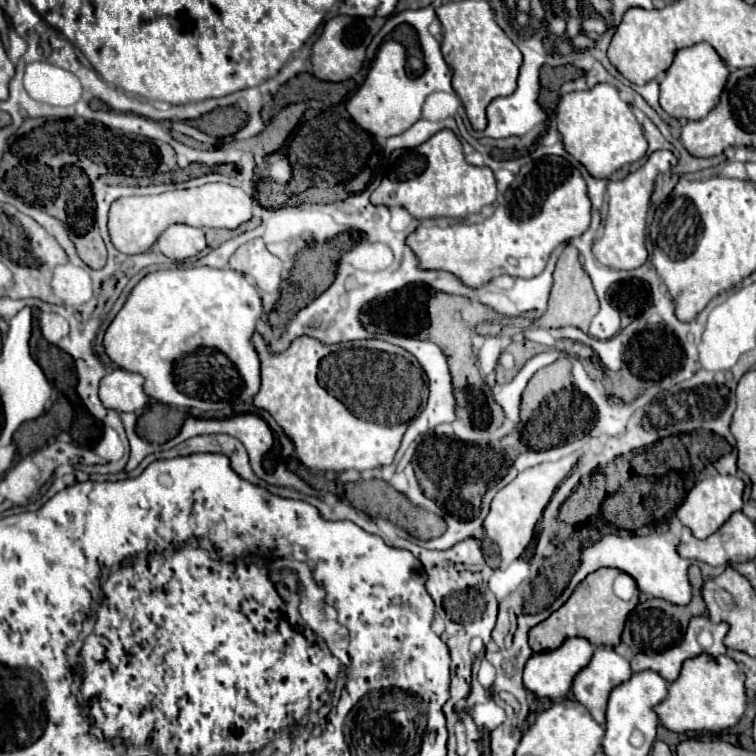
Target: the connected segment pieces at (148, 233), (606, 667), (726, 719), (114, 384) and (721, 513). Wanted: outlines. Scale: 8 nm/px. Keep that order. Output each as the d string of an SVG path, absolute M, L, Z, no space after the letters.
M198 178L190 179L184 183L169 183L176 184L178 188L170 188L171 192L164 192L164 194L158 194L158 196L130 196L130 198L118 198L112 206L110 206L110 222L108 222L108 230L110 230L110 238L112 238L112 244L116 246L116 250L118 252L122 252L122 254L142 254L142 252L146 252L156 240L158 240L158 236L168 228L168 226L172 226L172 224L176 224L176 222L182 222L182 224L188 224L188 226L196 226L196 228L238 228L240 224L244 224L244 222L248 222L250 218L252 218L252 206L254 206L254 198L250 198L242 188L236 188L236 186L230 186L230 183L225 182L212 182L212 183L223 183L223 184L208 184L205 183L204 186L198 186Z
M623 643L615 647L598 647L594 652L594 656L592 656L592 660L590 660L590 664L576 676L576 680L572 684L572 694L580 704L584 704L588 708L588 712L592 714L592 718L598 724L606 722L606 704L608 704L610 692L632 676L630 659L634 655L630 648Z
M708 656L686 660L680 676L668 688L668 698L656 706L660 722L672 732L722 732L738 724L744 710L746 688L742 670L728 656L718 656L716 662Z
M116 368L100 380L100 400L116 412L144 412L148 396L144 392L144 376Z
M714 476L710 480L702 480L698 482L686 496L686 500L682 502L682 506L676 510L676 516L680 518L682 524L686 524L692 534L700 540L708 538L710 534L718 532L720 526L734 514L734 512L740 512L742 506L744 506L744 480L736 478L736 476Z

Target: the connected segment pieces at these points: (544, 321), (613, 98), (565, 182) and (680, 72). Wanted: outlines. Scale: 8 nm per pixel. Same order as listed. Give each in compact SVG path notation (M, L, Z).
M568 244L564 248L564 252L558 258L556 270L554 270L554 286L550 292L550 302L548 302L548 310L544 312L544 316L538 320L538 324L542 328L562 328L562 326L576 326L582 332L588 330L590 320L594 318L594 314L598 312L600 302L598 296L594 292L594 286L588 278L588 274L584 272L580 258L578 258L578 250Z
M598 84L584 92L564 94L558 102L556 122L566 152L574 156L580 164L584 164L592 176L608 178L624 164L640 160L648 150L642 126L632 114L630 104L624 102L620 98L620 92L610 84Z
M544 156L522 166L504 202L484 222L456 222L446 228L418 226L406 242L422 268L448 270L460 276L464 284L478 288L500 274L518 278L538 276L558 244L588 230L590 212L592 202L580 170L562 156Z
M700 42L690 48L676 52L672 66L666 70L666 76L660 84L660 106L678 120L700 120L712 108L716 108L720 94L728 82L730 68L726 60L708 44Z

